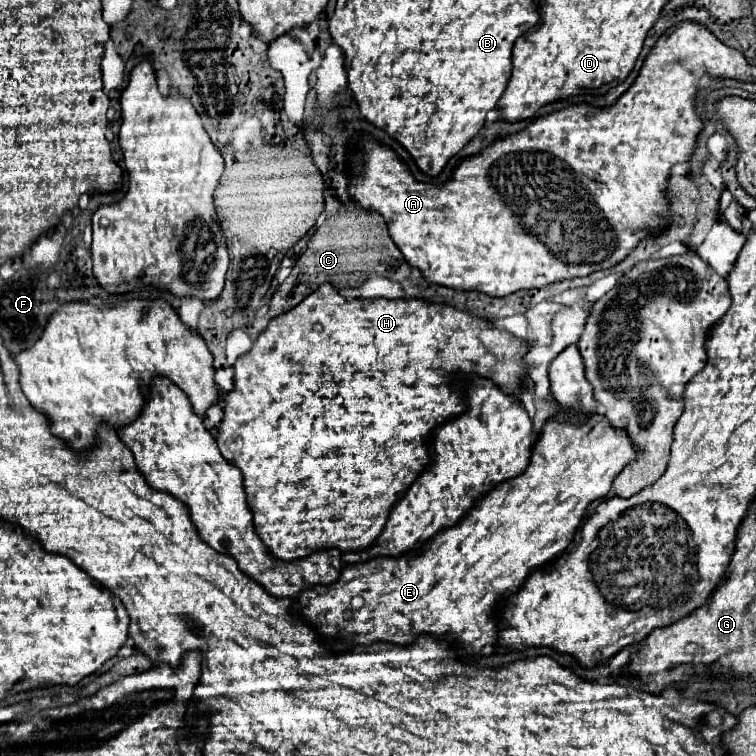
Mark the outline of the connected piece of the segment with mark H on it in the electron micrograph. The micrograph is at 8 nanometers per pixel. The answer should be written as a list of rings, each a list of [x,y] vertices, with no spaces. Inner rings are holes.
[[[330,283],[320,285],[294,309],[274,317],[268,323],[268,327],[260,333],[260,337],[254,341],[252,349],[236,359],[232,367],[234,389],[224,395],[226,401],[224,419],[220,421],[220,427],[216,431],[216,441],[222,457],[228,463],[236,465],[244,475],[244,491],[248,507],[254,515],[254,529],[262,539],[262,543],[268,547],[268,551],[282,561],[294,561],[300,557],[308,557],[310,553],[320,549],[336,547],[344,553],[344,551],[360,551],[372,545],[380,535],[392,505],[406,493],[406,489],[430,463],[428,455],[430,433],[444,421],[464,411],[464,403],[460,397],[462,395],[460,385],[464,383],[464,379],[468,379],[474,371],[482,375],[486,373],[486,377],[498,383],[504,391],[516,393],[516,387],[520,385],[522,377],[528,371],[528,367],[522,361],[522,355],[526,351],[528,347],[522,339],[514,337],[512,333],[494,329],[484,319],[478,319],[466,311],[458,311],[450,305],[428,303],[422,299],[384,299],[384,297],[346,301],[344,297],[338,295],[338,291]]]

